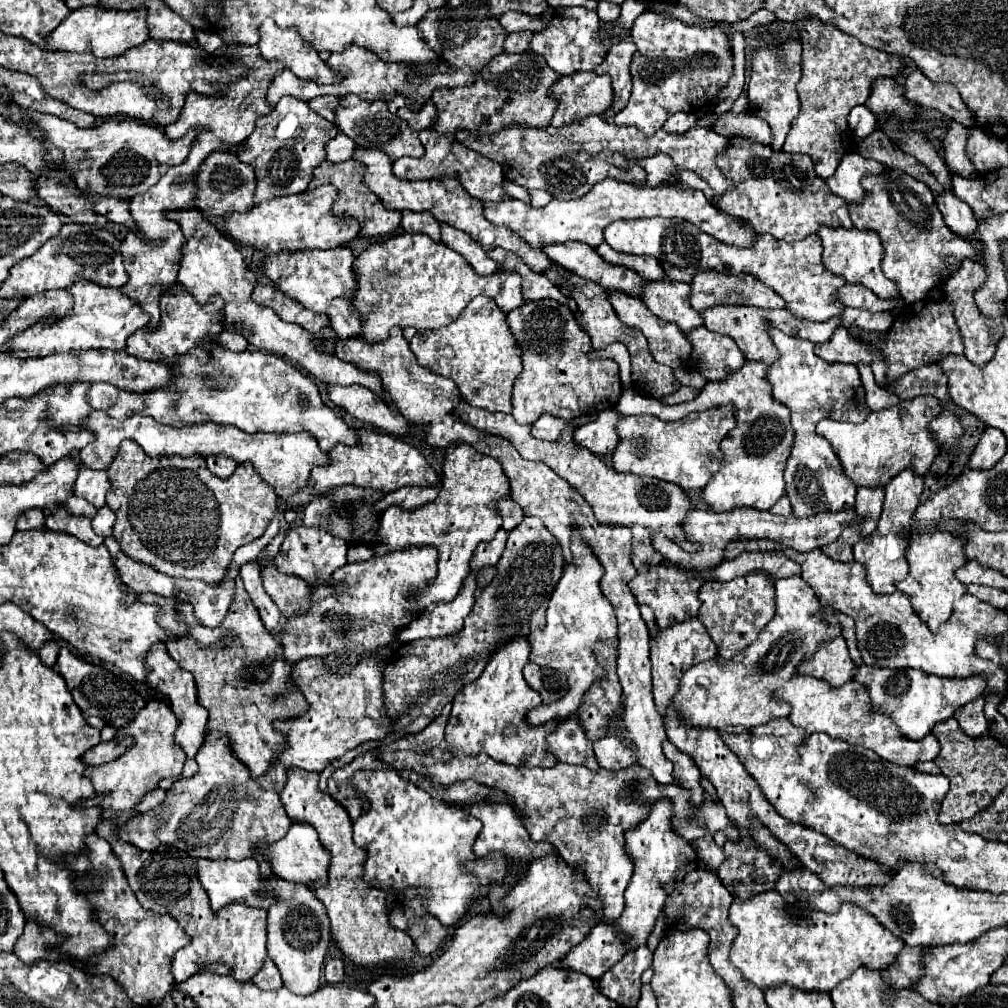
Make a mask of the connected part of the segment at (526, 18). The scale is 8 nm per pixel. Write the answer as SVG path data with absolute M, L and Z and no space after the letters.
M509 10L509 12L501 14L497 20L499 20L499 24L503 26L505 32L519 32L519 30L533 30L533 32L539 32L539 30L547 28L547 24L543 24L541 18L529 16L529 14L519 12L519 10Z

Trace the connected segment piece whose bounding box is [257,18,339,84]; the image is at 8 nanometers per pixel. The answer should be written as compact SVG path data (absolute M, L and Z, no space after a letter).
M273 20L259 26L259 52L265 60L277 60L295 76L317 84L333 84L339 74L331 72L319 54L295 30L281 30Z

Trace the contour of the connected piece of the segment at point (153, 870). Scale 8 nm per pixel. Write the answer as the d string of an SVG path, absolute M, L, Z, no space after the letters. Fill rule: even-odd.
M115 818L103 820L97 826L97 834L111 844L113 854L121 860L131 890L147 910L173 916L191 936L189 946L185 946L173 958L175 982L181 984L185 978L197 972L213 972L221 976L233 976L237 980L251 980L267 958L267 910L245 904L229 904L221 910L211 910L207 892L197 878L195 858L175 846L161 846L153 852L139 850L117 836L119 826L121 824Z

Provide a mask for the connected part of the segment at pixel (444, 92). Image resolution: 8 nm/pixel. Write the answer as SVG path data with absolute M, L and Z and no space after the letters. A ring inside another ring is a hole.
M525 50L521 54L499 54L489 70L485 70L487 78L477 78L473 86L463 88L441 88L433 92L433 104L437 108L437 116L433 124L419 132L425 154L421 158L401 158L393 162L393 174L401 180L441 180L441 178L457 178L463 190L477 200L501 200L509 198L501 190L503 170L497 162L491 162L484 156L469 150L455 138L455 132L461 128L463 132L483 136L495 134L513 124L527 124L531 128L547 128L555 110L557 100L549 94L551 86L559 82L561 74L551 70L543 56Z

